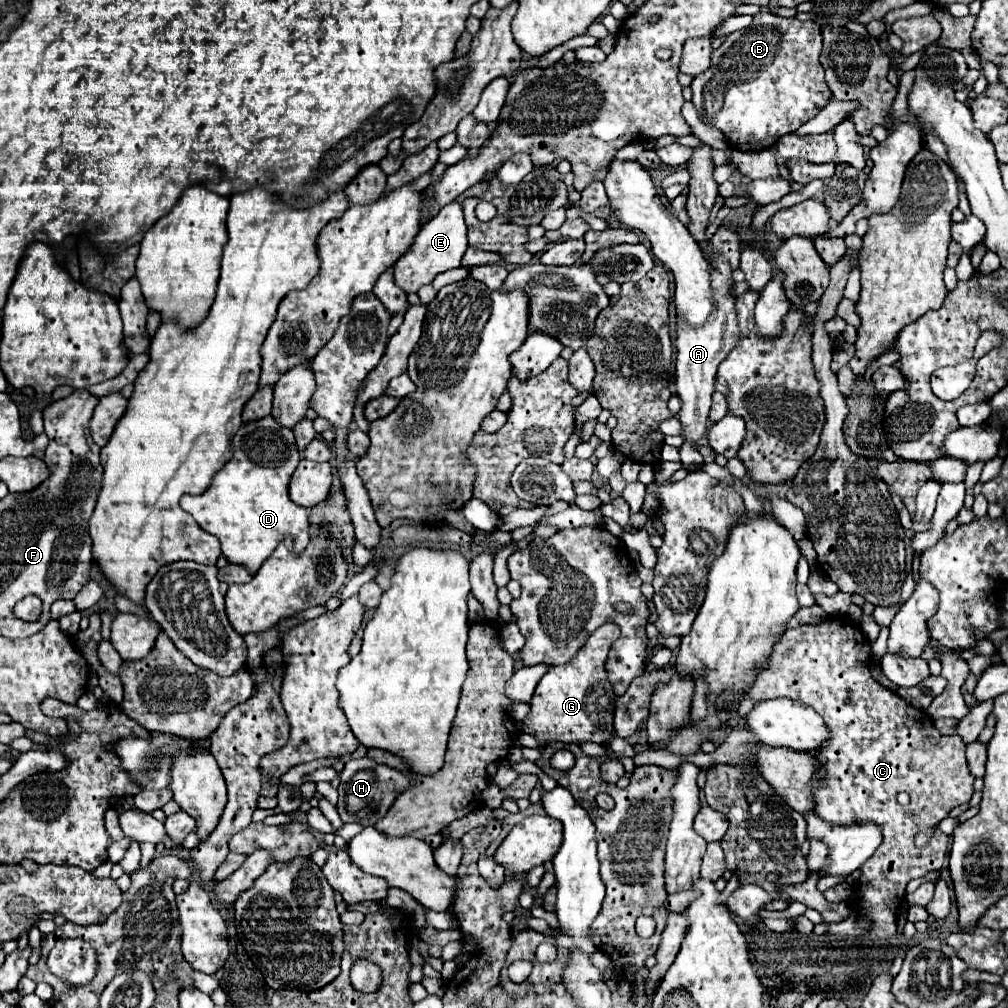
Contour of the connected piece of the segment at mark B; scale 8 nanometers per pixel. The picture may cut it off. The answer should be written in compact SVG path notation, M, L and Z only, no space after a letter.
M759 11L753 15L753 23L749 27L727 35L725 43L713 51L711 67L693 79L691 89L699 119L719 129L733 149L763 151L773 147L783 135L797 131L831 101L831 91L825 83L825 69L819 63L819 53L821 29L815 21L799 21L797 17L785 19Z

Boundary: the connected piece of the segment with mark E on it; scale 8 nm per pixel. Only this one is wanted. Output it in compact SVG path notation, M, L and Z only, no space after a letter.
M451 201L437 213L437 217L433 217L421 227L411 251L405 253L395 263L393 277L395 277L397 287L401 287L407 295L417 293L419 287L429 285L435 279L435 275L461 267L461 257L465 249L467 249L467 225L463 219L463 205L457 201Z

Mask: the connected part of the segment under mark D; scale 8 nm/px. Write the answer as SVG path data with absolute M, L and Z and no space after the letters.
M271 415L247 423L233 437L233 459L215 475L203 495L181 497L181 507L193 515L201 529L221 541L227 563L243 565L255 575L281 539L293 537L295 553L309 543L309 511L289 499L289 479L299 461L293 431L277 425Z

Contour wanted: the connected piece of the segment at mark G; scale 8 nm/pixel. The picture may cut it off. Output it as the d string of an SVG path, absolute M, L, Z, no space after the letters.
M615 623L601 625L583 645L579 655L565 665L549 667L547 675L539 681L533 699L531 711L523 719L523 733L533 735L541 745L555 741L561 743L607 743L613 735L613 711L615 699L613 687L605 673L605 659L619 635Z

